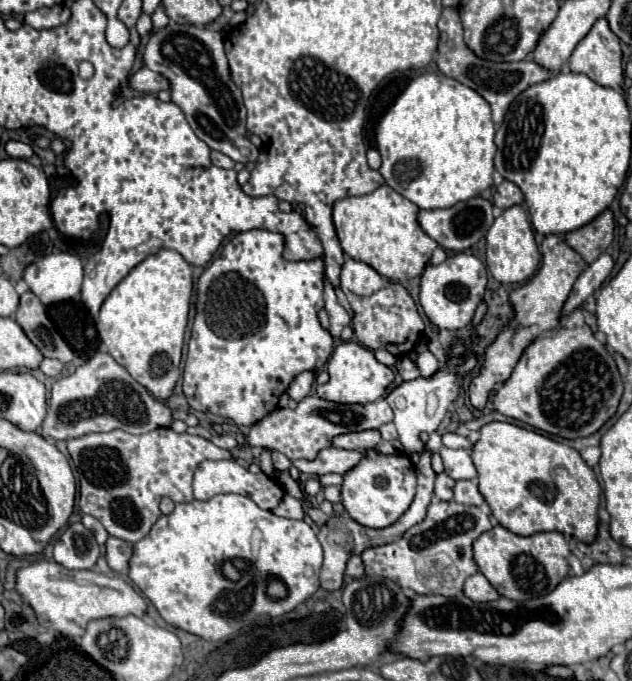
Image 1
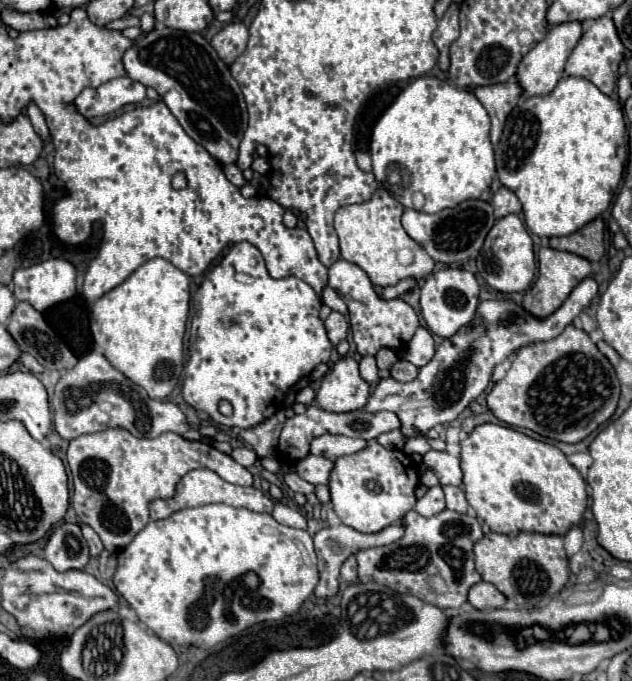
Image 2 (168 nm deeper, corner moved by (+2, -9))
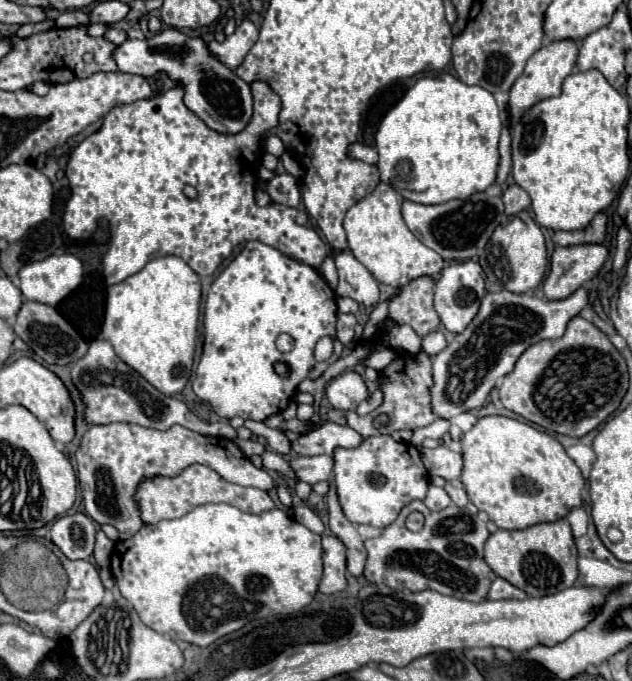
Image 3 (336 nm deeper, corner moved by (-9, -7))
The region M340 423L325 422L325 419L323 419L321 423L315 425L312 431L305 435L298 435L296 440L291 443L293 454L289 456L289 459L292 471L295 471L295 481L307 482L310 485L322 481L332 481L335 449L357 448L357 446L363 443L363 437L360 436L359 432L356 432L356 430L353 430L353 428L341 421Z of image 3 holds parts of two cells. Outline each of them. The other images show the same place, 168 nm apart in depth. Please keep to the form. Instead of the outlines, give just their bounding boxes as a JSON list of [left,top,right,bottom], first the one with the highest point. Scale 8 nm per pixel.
[[291,422,363,456],[289,455,333,485]]

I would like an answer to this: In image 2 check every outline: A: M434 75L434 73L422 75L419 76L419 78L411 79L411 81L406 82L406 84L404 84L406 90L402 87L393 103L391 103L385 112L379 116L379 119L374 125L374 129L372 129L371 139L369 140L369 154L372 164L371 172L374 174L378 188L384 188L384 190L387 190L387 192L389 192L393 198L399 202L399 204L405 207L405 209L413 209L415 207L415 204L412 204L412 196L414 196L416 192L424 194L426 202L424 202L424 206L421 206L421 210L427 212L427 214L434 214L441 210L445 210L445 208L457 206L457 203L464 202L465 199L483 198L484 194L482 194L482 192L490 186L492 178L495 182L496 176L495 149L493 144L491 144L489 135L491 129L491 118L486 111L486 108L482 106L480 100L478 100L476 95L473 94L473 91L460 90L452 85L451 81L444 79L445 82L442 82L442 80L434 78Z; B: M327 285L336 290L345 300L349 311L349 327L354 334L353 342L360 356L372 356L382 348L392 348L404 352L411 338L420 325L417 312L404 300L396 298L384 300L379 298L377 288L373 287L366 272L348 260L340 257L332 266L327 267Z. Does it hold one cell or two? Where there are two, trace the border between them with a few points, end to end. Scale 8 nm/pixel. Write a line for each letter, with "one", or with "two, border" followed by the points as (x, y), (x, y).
A: one
B: one

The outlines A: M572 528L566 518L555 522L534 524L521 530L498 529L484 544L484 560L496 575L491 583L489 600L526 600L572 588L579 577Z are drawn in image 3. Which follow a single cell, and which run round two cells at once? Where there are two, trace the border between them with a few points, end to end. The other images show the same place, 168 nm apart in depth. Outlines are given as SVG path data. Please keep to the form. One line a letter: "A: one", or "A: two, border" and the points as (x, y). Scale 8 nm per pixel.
A: two, border (496, 577), (499, 576), (506, 579), (522, 589), (528, 596)

